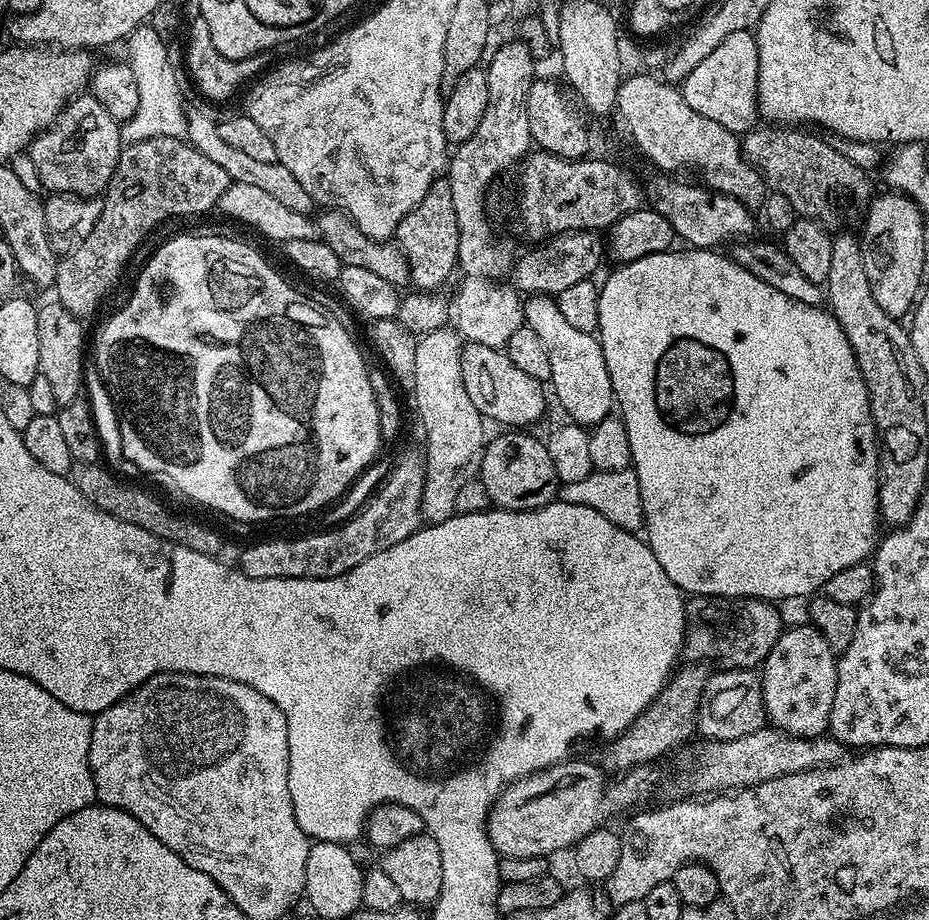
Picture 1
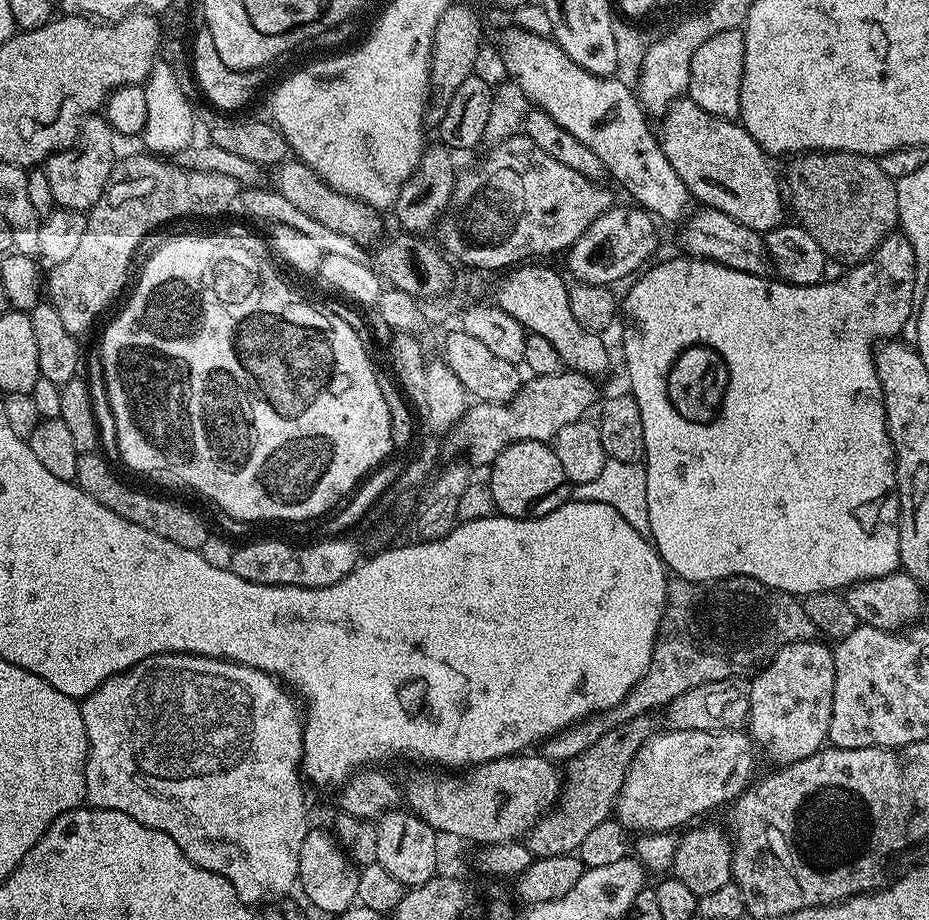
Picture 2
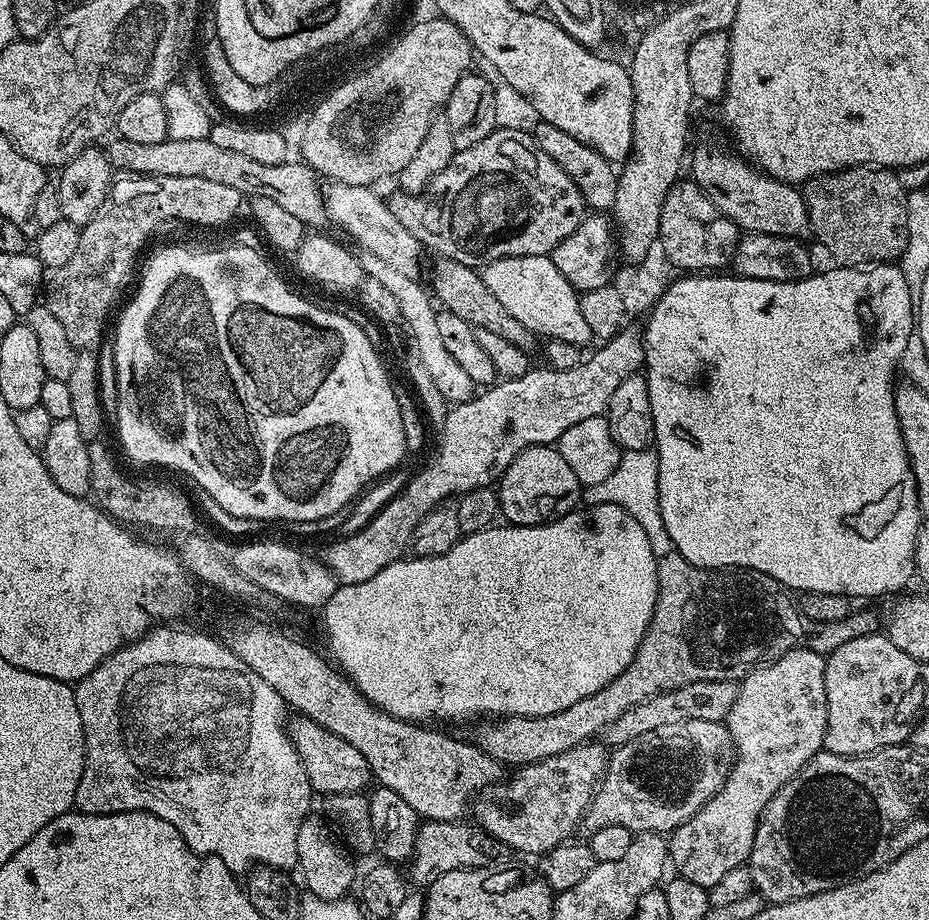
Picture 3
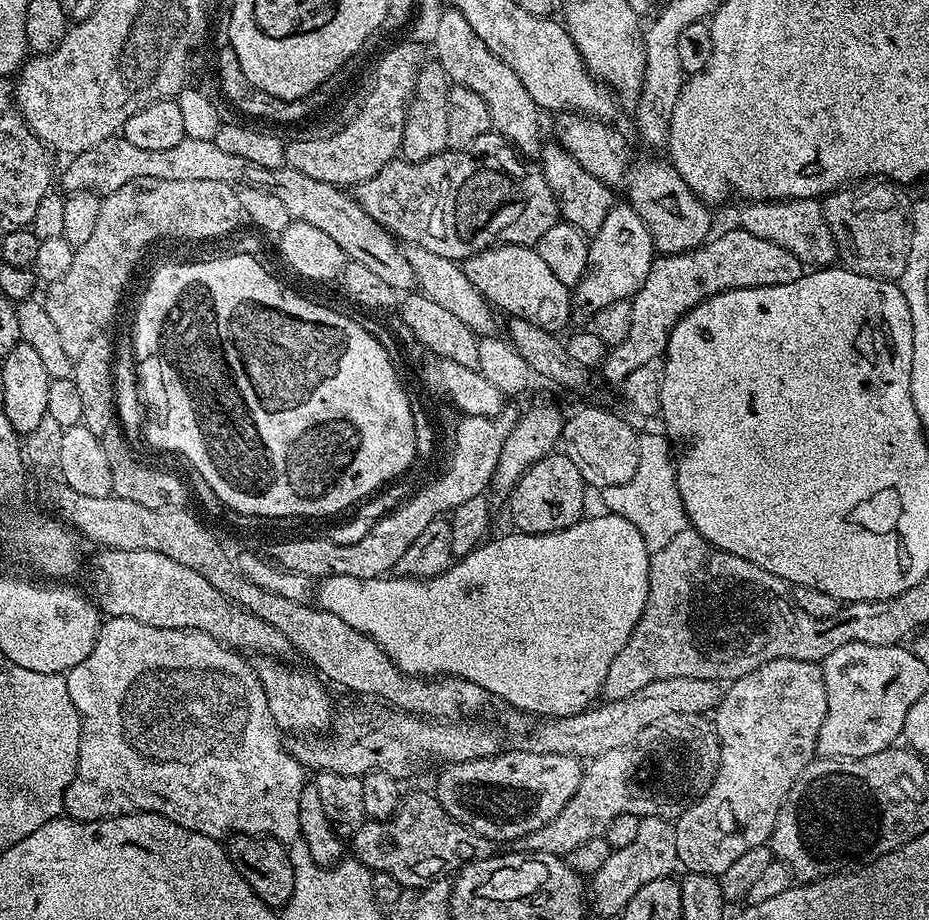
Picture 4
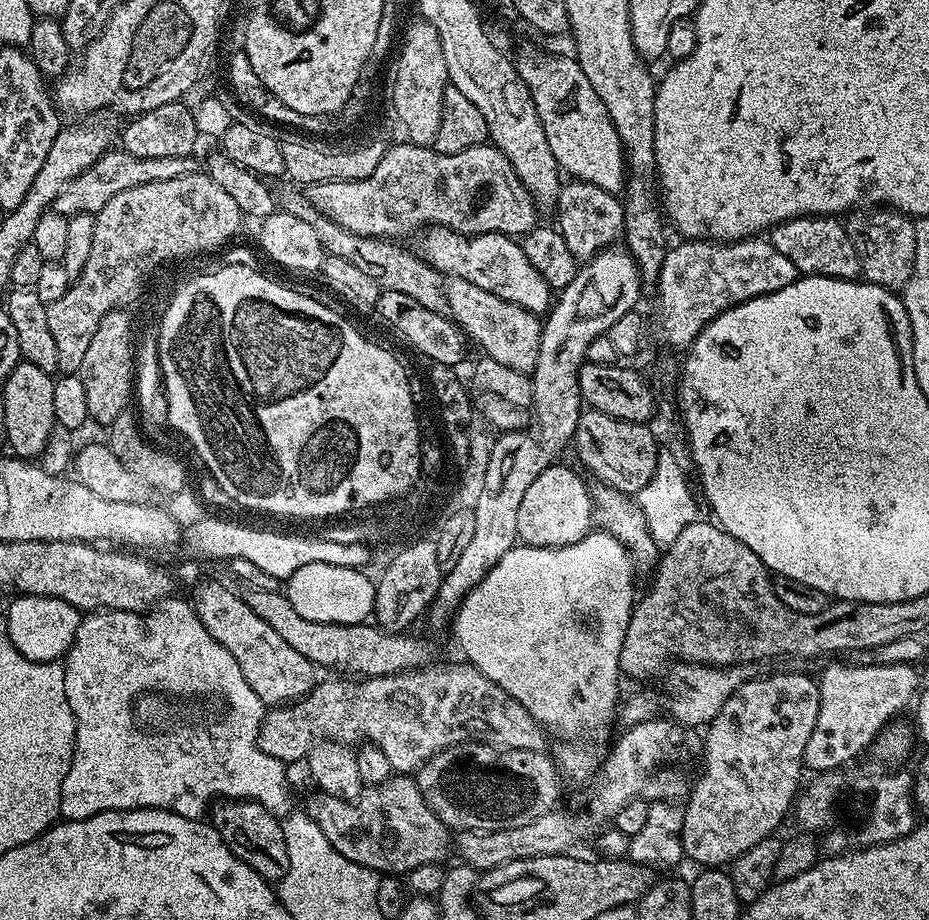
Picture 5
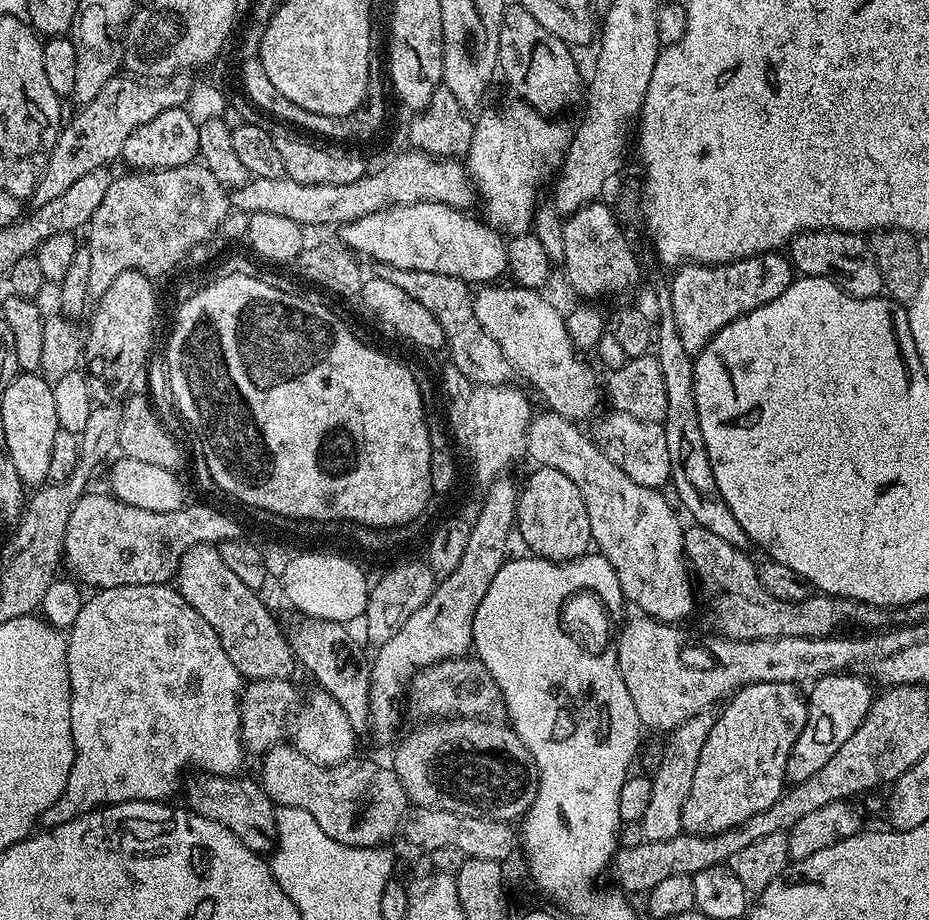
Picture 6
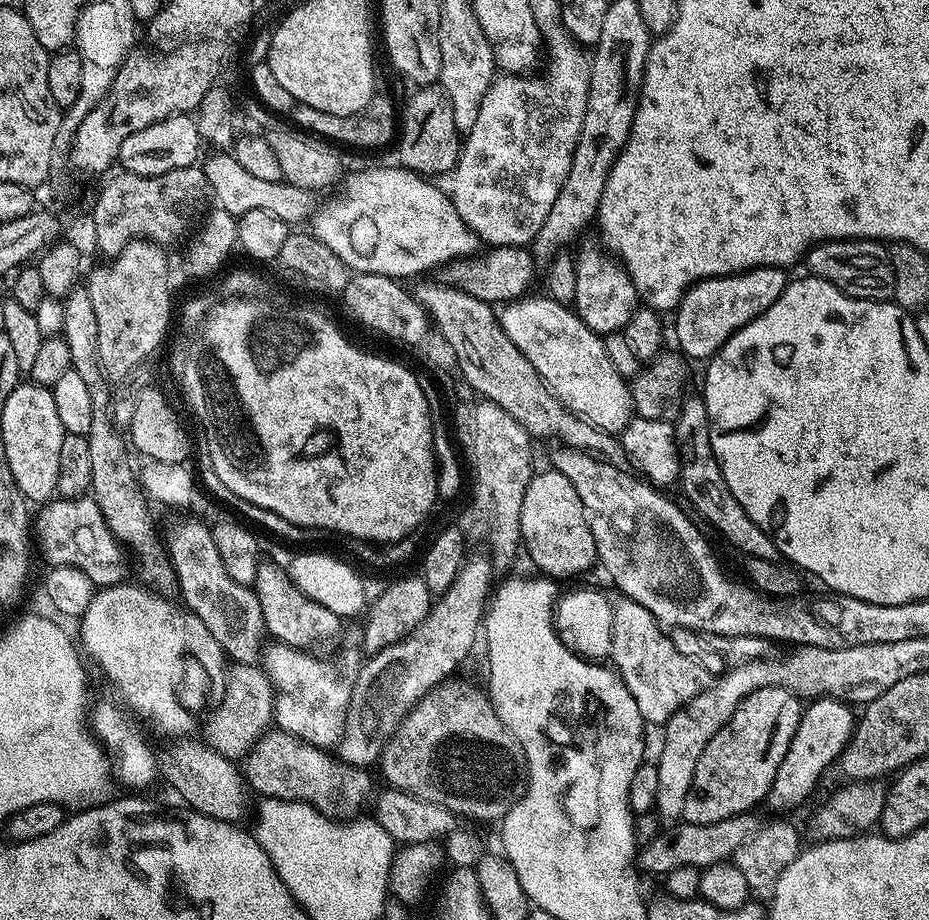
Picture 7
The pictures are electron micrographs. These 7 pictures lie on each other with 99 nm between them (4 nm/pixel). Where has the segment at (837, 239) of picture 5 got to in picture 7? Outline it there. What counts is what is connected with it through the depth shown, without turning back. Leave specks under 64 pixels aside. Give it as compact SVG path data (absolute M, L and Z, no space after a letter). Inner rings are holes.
M825 240L822 244L813 244L806 253L808 272L820 280L830 282L838 290L859 300L891 301L894 294L894 272L888 261L888 248L874 240Z

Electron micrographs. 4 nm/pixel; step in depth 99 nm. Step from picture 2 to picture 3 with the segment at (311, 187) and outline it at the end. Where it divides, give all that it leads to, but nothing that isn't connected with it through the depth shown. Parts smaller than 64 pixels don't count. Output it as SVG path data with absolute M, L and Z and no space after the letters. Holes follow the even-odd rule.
M328 182L323 185L324 208L328 211L328 220L336 223L344 232L349 232L361 245L363 251L378 254L390 266L402 270L402 274L416 276L420 268L420 252L422 245L394 218L389 210L385 197L376 193L372 186L346 186Z

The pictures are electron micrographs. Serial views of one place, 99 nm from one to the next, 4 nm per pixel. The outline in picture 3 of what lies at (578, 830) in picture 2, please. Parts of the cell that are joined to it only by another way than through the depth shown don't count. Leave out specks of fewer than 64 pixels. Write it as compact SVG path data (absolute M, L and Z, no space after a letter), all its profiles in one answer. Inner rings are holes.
M600 742L581 744L554 758L517 767L512 777L501 778L475 797L475 823L516 852L543 854L565 843L584 819L592 796L608 768L609 749Z

